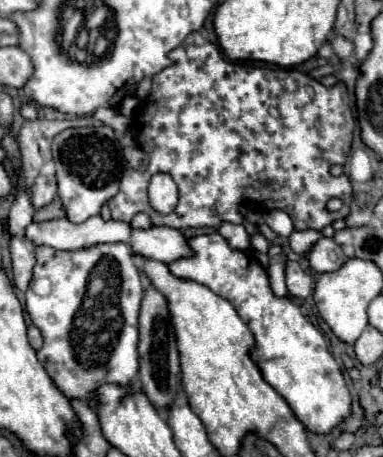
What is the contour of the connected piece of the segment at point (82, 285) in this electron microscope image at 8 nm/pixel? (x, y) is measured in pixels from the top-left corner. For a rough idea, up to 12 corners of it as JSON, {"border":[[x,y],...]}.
{"border":[[127,243],[39,245],[27,313],[69,397],[133,387],[141,275]]}

